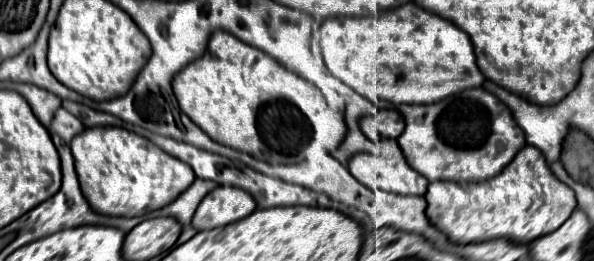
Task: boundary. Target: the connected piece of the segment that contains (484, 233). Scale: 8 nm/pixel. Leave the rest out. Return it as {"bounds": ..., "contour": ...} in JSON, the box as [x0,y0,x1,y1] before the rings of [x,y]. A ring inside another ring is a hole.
{"bounds":[426,144,576,244],"contour":[[[526,144],[498,176],[484,182],[430,182],[426,202],[430,224],[456,244],[484,242],[490,238],[510,238],[512,242],[528,244],[538,236],[554,232],[576,208],[572,190],[556,180],[542,152],[530,144]]]}

